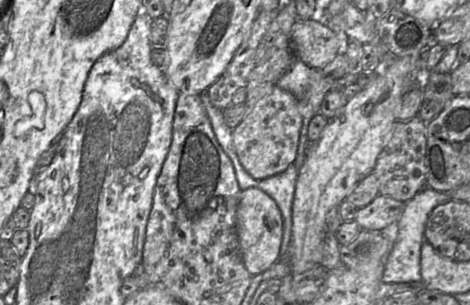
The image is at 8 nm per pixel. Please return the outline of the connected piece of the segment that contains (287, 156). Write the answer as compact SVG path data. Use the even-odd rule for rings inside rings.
M275 86L232 131L234 147L244 169L255 179L265 179L286 170L296 158L301 128L298 100L289 91Z

